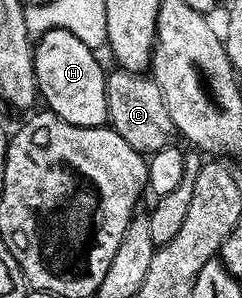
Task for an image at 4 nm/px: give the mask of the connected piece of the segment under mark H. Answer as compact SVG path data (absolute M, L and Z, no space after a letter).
M53 29L38 36L33 47L33 58L35 61L35 86L38 94L45 102L46 110L51 111L57 117L69 121L69 125L78 127L102 127L107 123L107 102L105 101L105 85L107 75L103 67L99 64L98 54L91 50L89 45L73 33L66 32L65 29Z

